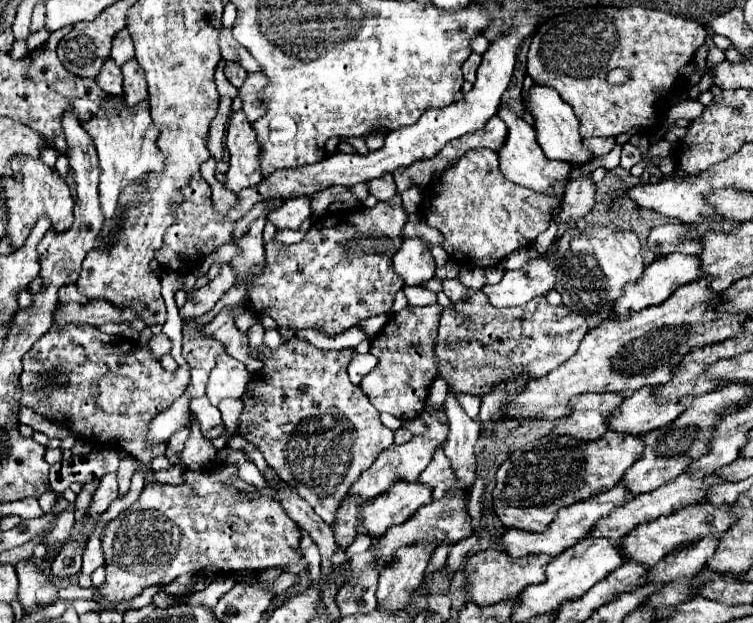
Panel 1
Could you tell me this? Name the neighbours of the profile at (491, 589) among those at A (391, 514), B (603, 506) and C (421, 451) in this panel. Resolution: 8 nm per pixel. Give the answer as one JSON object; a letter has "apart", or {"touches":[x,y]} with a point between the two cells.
{"A":"apart","B":{"touches":[522,555]},"C":"apart"}

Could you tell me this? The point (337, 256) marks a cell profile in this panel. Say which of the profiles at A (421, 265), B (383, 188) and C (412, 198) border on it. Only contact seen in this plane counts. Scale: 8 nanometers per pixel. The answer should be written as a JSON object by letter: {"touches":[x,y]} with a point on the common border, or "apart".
{"A":{"touches":[392,265]},"B":{"touches":[388,199]},"C":{"touches":[403,206]}}

